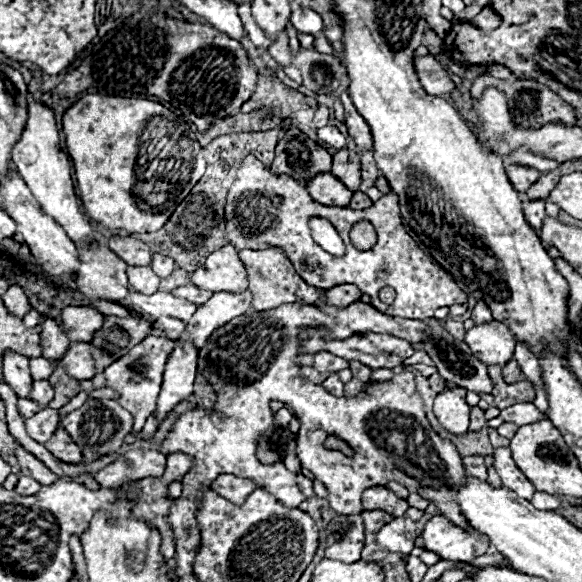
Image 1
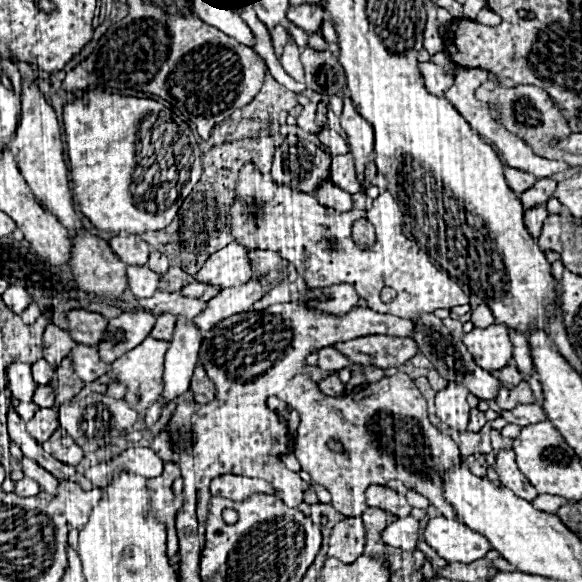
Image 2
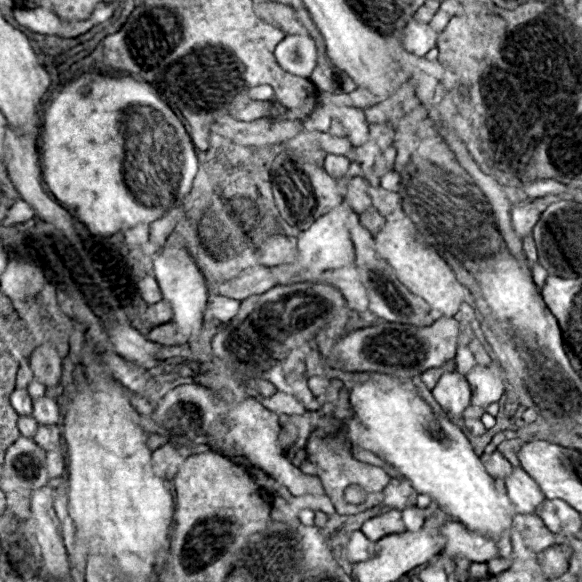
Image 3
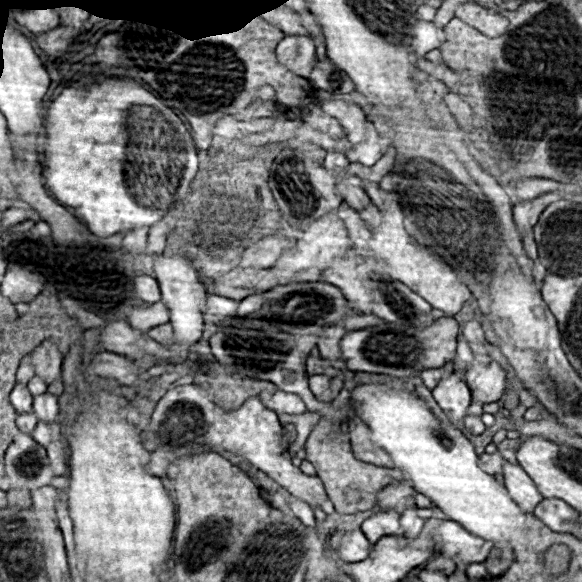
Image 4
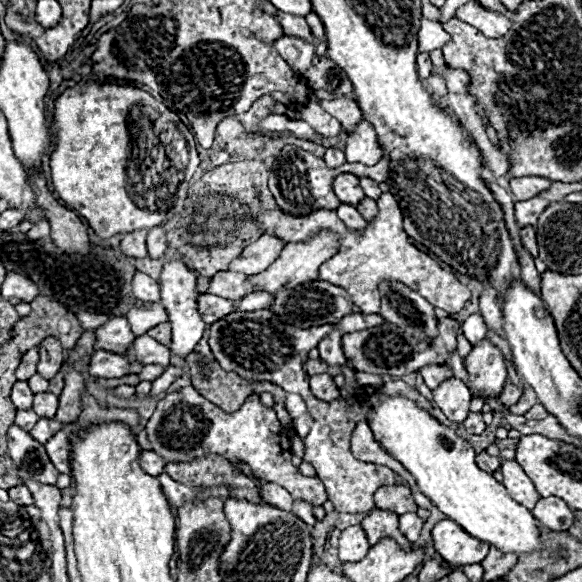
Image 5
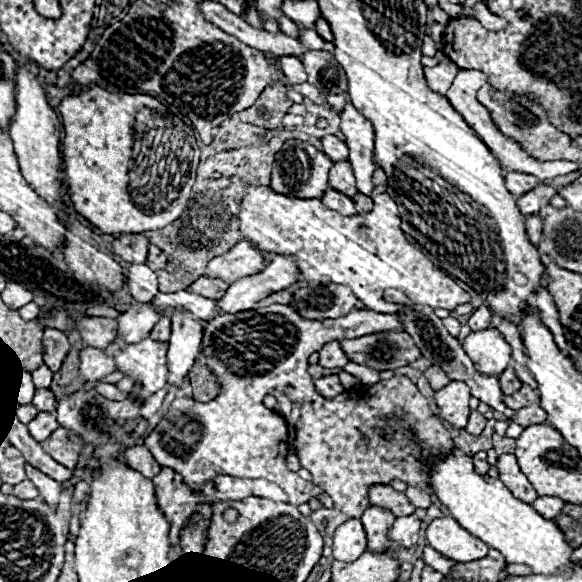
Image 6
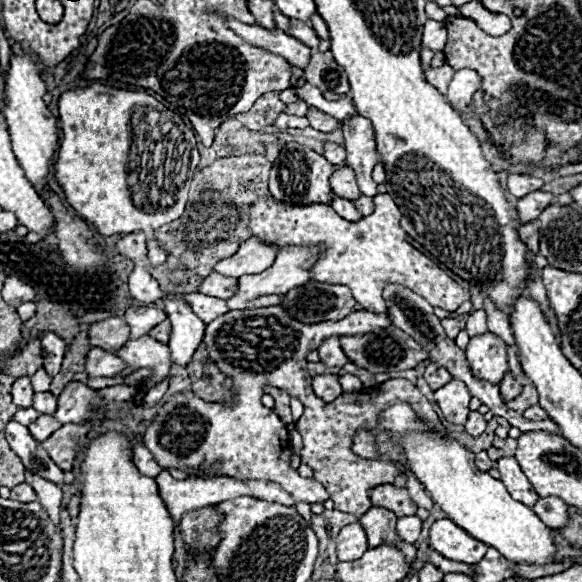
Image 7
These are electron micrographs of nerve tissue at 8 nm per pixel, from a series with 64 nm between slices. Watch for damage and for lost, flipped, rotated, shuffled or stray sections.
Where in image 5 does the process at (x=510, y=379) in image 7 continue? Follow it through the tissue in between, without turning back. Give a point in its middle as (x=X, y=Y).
(x=510, y=396)

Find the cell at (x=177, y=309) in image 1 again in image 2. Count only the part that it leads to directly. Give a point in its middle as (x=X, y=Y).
(x=162, y=303)

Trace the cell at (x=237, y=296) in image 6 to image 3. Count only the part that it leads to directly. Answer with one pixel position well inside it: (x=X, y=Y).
(x=327, y=245)

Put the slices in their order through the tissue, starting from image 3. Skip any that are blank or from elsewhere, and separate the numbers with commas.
3, 4, 5, 7, 6, 2, 1

